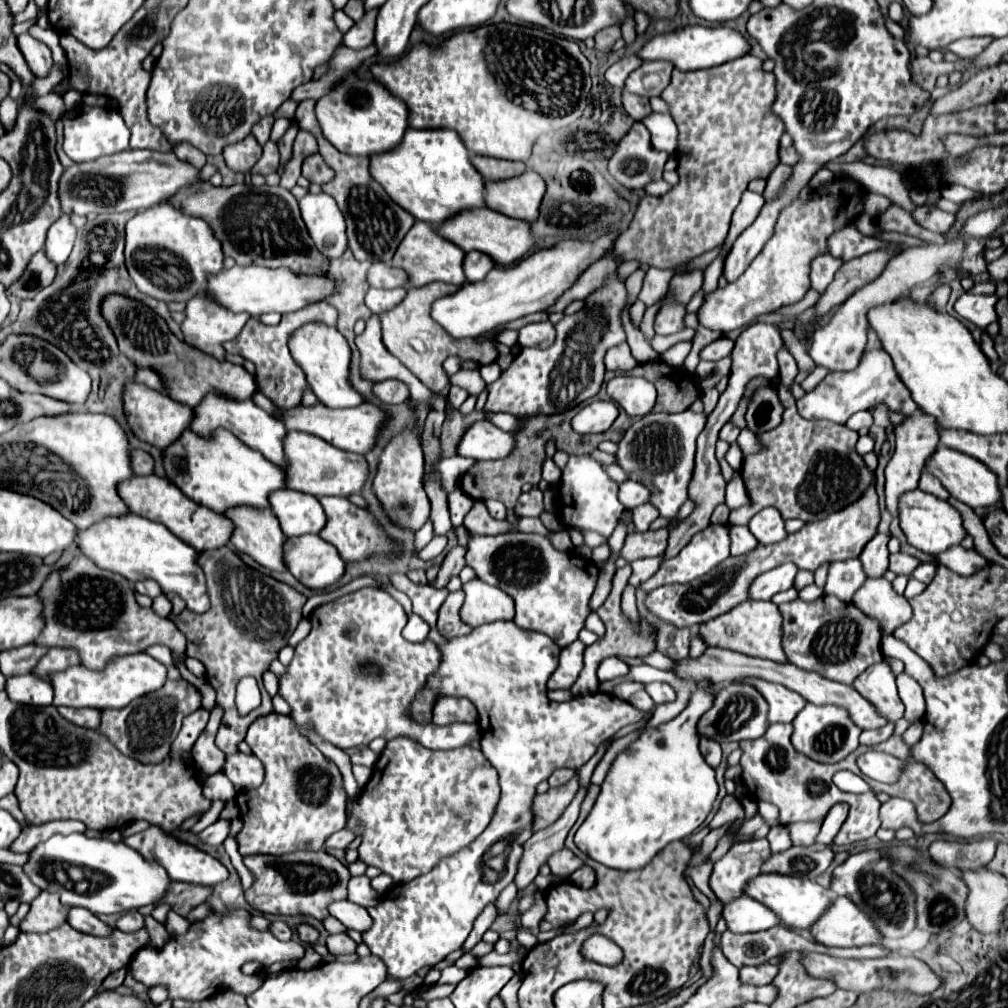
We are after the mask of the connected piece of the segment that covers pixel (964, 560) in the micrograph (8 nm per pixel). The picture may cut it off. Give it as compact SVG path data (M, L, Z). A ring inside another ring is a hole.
M956 546L956 548L942 552L938 556L938 564L944 564L946 568L958 572L960 576L970 576L970 574L978 572L980 568L984 568L988 564L988 560L982 554L978 554L976 550L964 550L962 546Z

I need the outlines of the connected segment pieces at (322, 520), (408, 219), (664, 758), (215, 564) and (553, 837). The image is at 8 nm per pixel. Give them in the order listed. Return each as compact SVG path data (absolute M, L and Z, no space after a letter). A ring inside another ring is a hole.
M290 488L270 494L270 506L276 518L280 520L282 532L288 538L318 534L326 524L326 514L318 504L318 498L312 498L304 492Z
M316 100L300 102L300 106L296 110L296 120L298 120L300 128L306 128L316 136L324 162L334 170L334 180L326 182L324 190L326 190L326 194L330 194L336 200L338 208L344 214L348 246L350 246L354 258L356 260L368 260L368 262L376 262L376 260L390 262L400 240L412 228L414 216L408 214L404 208L400 208L384 192L384 188L380 188L380 184L376 184L376 180L372 180L370 160L366 156L342 154L328 140L324 140L324 134L320 132L320 124L316 120Z
M710 682L700 684L694 690L688 706L674 720L660 724L658 728L646 730L622 754L616 756L606 780L600 786L602 790L598 794L592 812L588 814L588 818L582 822L582 826L574 836L576 846L586 856L616 870L644 868L644 864L648 864L666 844L682 840L702 826L706 816L712 812L712 806L718 796L718 782L714 768L710 768L704 756L700 754L696 734L696 720L712 706L712 696L706 692L708 686Z
M218 548L200 552L198 558L206 580L208 580L208 594L212 600L212 608L206 614L194 614L184 610L180 616L168 616L176 622L180 632L184 632L188 640L186 656L198 658L206 666L206 680L216 690L216 704L224 710L216 746L224 752L236 752L236 744L244 740L248 726L264 714L272 712L272 700L268 692L262 688L262 674L268 670L270 662L278 656L280 648L286 646L286 638L294 632L296 624L302 618L302 606L306 596L296 592L284 582L278 582L266 574L260 574L246 566L238 554L230 548ZM254 676L258 680L262 692L262 704L246 716L238 716L234 706L234 690L240 678Z
M580 788L574 796L574 800L570 802L570 806L564 810L564 814L552 822L548 828L542 828L538 830L526 844L524 844L524 856L520 860L520 866L518 866L518 874L514 878L518 890L526 888L538 874L540 866L546 864L548 856L552 856L554 852L562 850L564 848L564 840L566 840L566 834L570 832L570 828L574 826L574 822L578 820L578 814L580 814L580 804L586 796L588 788Z

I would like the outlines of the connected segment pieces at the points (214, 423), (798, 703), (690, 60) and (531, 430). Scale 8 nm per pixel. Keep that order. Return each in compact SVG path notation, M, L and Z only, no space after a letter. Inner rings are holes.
M208 394L200 408L196 408L196 418L192 422L192 432L196 432L198 436L212 436L214 430L224 428L228 432L232 432L238 440L242 440L246 446L250 446L252 450L262 452L270 462L274 462L276 466L284 468L286 466L286 456L284 456L284 436L288 434L286 426L282 420L270 416L268 412L264 412L262 408L258 408L252 400L226 400L224 396L216 396L216 394Z
M748 678L740 682L754 686L764 696L770 708L768 710L770 722L792 722L796 714L806 706L806 700L798 692L792 692L790 688L784 688L782 684L772 684L760 678Z
M684 26L684 28L670 30L670 32L650 38L644 44L644 48L638 52L638 56L640 56L640 60L668 60L678 70L702 70L702 68L720 66L728 60L740 58L740 56L748 54L748 50L750 50L748 42L742 38L742 34L738 34L732 28L726 28L726 26L712 26L712 28Z
M568 410L568 412L552 414L552 416L540 414L540 416L522 416L522 418L518 418L520 428L512 432L512 438L516 438L516 444L514 444L512 452L506 458L500 458L500 460L480 460L468 472L464 472L462 478L460 478L464 494L468 494L470 498L476 498L476 500L490 500L490 498L500 500L500 502L506 504L508 512L512 512L518 498L520 498L520 494L522 494L522 488L526 484L538 484L540 482L542 462L544 462L544 456L546 456L544 454L544 444L546 444L548 438L556 438L556 448L566 450L570 454L588 454L588 452L596 450L596 446L602 440L620 442L624 432L628 430L628 426L632 426L636 422L636 418L620 414L614 420L614 424L610 426L610 430L606 430L602 434L576 434L570 426L570 420L572 420L574 414L576 414L576 410ZM576 440L578 440L578 448L576 448Z

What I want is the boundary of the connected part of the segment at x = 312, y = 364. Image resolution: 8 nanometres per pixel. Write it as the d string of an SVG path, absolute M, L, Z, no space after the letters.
M304 324L292 338L290 338L290 352L292 358L300 364L306 374L306 380L318 400L328 408L352 408L364 402L364 396L352 386L350 382L350 360L352 350L346 338L336 330L324 324Z

